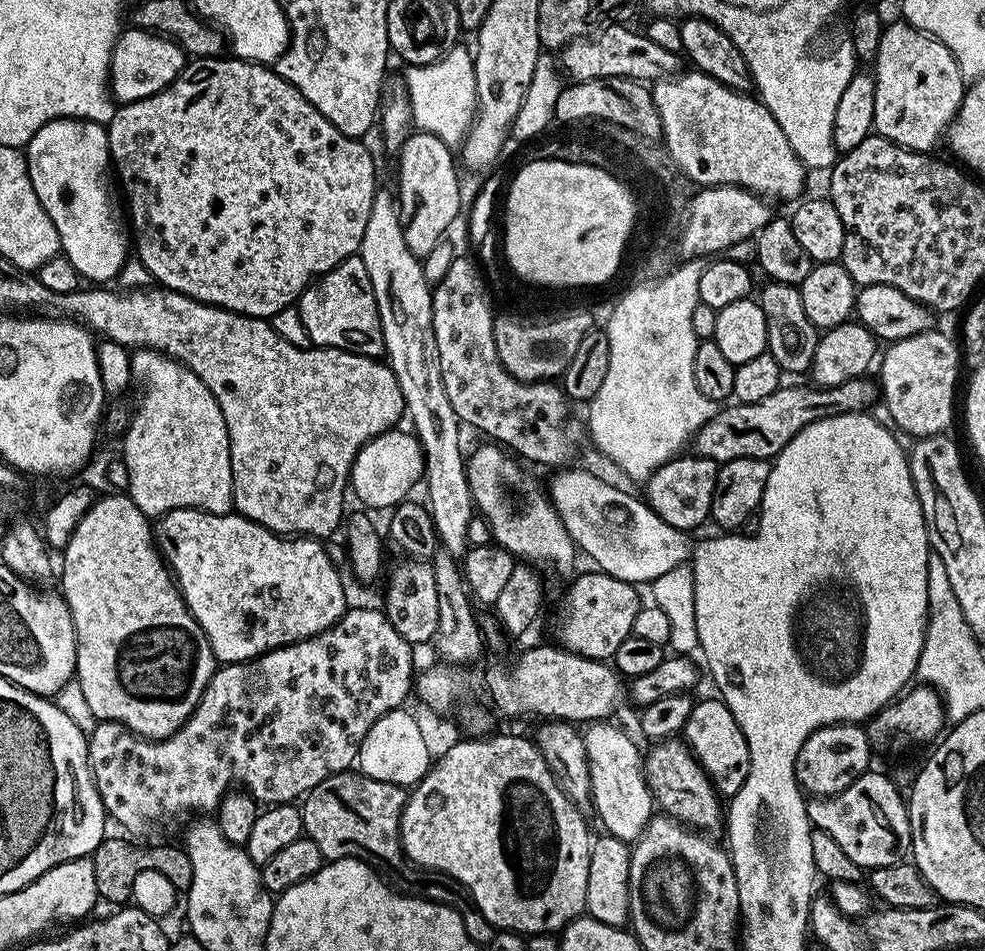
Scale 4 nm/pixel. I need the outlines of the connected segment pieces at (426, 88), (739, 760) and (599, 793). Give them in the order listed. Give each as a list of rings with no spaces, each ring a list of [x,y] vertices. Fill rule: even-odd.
[[[457,44],[435,63],[409,65],[405,71],[404,81],[411,102],[413,125],[419,131],[434,133],[442,138],[448,148],[459,149],[467,139],[479,103],[473,53],[462,44]]]
[[[719,698],[713,700],[697,699],[692,712],[682,729],[683,739],[707,772],[709,779],[716,785],[721,797],[731,798],[746,782],[750,774],[750,750],[734,714]]]
[[[592,722],[583,733],[590,786],[592,787],[591,807],[596,807],[596,816],[605,833],[619,840],[635,842],[641,832],[646,830],[654,815],[652,791],[644,780],[642,752],[620,728],[608,724],[612,722]]]

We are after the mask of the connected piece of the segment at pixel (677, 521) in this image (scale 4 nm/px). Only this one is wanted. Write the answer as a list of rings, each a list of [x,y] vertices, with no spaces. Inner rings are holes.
[[[680,454],[667,460],[662,467],[654,470],[654,474],[646,482],[646,502],[656,511],[658,518],[662,518],[664,525],[676,529],[680,534],[698,527],[703,520],[707,521],[711,517],[714,490],[720,469],[715,460],[705,456],[684,455]]]

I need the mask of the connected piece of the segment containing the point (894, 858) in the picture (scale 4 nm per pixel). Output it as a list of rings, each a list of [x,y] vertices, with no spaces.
[[[869,770],[850,782],[846,790],[833,796],[822,796],[807,801],[808,819],[813,829],[828,832],[844,853],[861,870],[899,864],[912,846],[912,827],[905,797],[891,775]]]

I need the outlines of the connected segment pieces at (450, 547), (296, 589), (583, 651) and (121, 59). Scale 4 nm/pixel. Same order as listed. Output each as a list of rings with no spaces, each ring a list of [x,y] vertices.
[[[384,186],[377,187],[358,255],[362,262],[366,262],[370,286],[374,286],[386,363],[392,370],[392,376],[398,378],[407,419],[412,419],[411,431],[424,450],[427,510],[443,549],[452,556],[463,557],[470,547],[467,526],[474,515],[474,505],[468,485],[466,456],[460,453],[462,425],[458,414],[454,414],[454,406],[450,406],[446,386],[442,386],[442,366],[438,362],[438,342],[434,342],[432,325],[432,288],[423,273],[421,257],[406,246],[404,221],[397,197],[393,193],[391,196]]]
[[[179,508],[170,510],[159,517],[154,524],[154,539],[160,555],[164,558],[164,563],[168,565],[177,588],[180,590],[180,597],[186,602],[188,612],[202,626],[206,638],[210,642],[212,652],[221,665],[242,664],[249,660],[254,660],[258,656],[264,656],[267,652],[274,651],[275,648],[284,648],[288,644],[296,644],[300,640],[309,640],[312,636],[317,636],[320,632],[327,631],[337,624],[346,611],[344,604],[344,584],[340,581],[340,572],[336,569],[334,561],[328,557],[328,552],[323,548],[319,539],[311,536],[279,536],[277,532],[271,532],[266,526],[262,526],[253,520],[247,520],[245,516],[239,514],[229,514],[219,516],[203,512],[200,508]]]
[[[599,570],[584,572],[568,588],[564,596],[564,606],[556,616],[556,632],[560,635],[559,643],[567,651],[576,653],[577,656],[585,656],[591,660],[611,661],[615,657],[618,646],[626,642],[626,638],[633,635],[635,619],[642,607],[642,600],[638,593],[637,585],[627,584],[610,574]]]
[[[125,27],[116,39],[112,65],[108,71],[111,95],[120,104],[129,104],[135,100],[150,98],[150,94],[158,94],[158,90],[170,86],[170,82],[178,78],[186,63],[186,53],[175,40],[146,28],[131,27]]]

